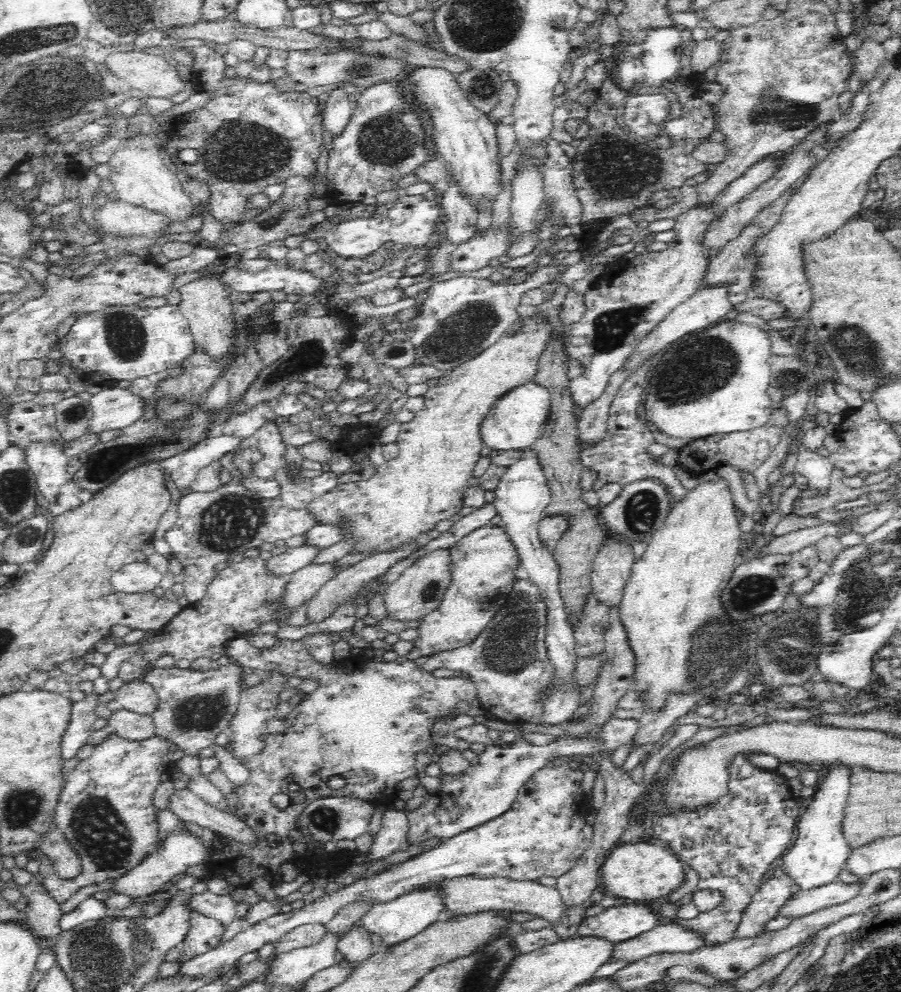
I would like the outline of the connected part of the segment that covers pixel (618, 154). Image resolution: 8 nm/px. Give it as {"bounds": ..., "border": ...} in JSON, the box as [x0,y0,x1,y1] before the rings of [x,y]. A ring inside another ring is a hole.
{"bounds":[572,54,715,251],"border":[[[616,54],[605,62],[608,78],[604,81],[604,86],[598,88],[596,102],[587,108],[588,114],[583,122],[590,124],[590,130],[576,143],[578,150],[572,158],[572,185],[583,209],[581,226],[584,231],[579,245],[581,251],[592,247],[594,244],[592,239],[604,230],[605,224],[614,222],[618,216],[624,216],[624,214],[631,216],[634,211],[648,206],[648,200],[655,192],[664,190],[669,193],[679,190],[689,177],[704,173],[707,164],[693,158],[693,149],[715,130],[715,108],[702,101],[701,97],[690,98],[692,91],[688,94],[686,90],[678,92],[678,100],[684,98],[680,100],[682,114],[666,122],[666,136],[672,142],[670,148],[650,146],[642,138],[632,136],[628,128],[612,126],[610,108],[624,106],[626,92],[628,92],[616,86],[616,80],[612,78],[614,74],[620,76],[620,66],[624,64],[620,64],[620,58],[616,58]],[[600,118],[602,122],[610,118],[606,120],[608,126],[600,124]]]}

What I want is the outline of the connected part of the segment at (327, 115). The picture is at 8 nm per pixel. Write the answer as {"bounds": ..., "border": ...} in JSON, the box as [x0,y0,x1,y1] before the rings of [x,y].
{"bounds":[323,86,353,138],"border":[[[341,86],[330,92],[325,102],[323,113],[323,130],[330,132],[336,138],[347,125],[353,113],[353,103],[350,102],[349,94]]]}

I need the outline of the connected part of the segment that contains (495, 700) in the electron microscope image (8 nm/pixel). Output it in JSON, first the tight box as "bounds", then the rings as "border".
{"bounds":[413,579,555,724],"border":[[[522,579],[516,582],[516,588],[510,594],[508,604],[496,614],[496,617],[487,624],[486,629],[482,630],[474,641],[466,646],[458,646],[458,648],[450,648],[450,650],[434,652],[430,656],[416,658],[413,662],[426,674],[431,674],[440,668],[466,674],[476,686],[476,698],[484,712],[496,716],[501,721],[538,724],[544,706],[540,692],[553,680],[555,672],[545,641],[547,626],[546,605],[539,588],[534,586],[529,579]]]}

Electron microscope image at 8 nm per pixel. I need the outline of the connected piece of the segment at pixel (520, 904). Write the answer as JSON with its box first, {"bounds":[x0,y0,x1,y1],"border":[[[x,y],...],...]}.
{"bounds":[442,875,591,939],"border":[[[476,875],[462,876],[452,879],[442,879],[445,904],[447,910],[455,915],[475,914],[488,911],[505,911],[511,913],[526,912],[538,918],[548,920],[561,939],[577,935],[578,926],[588,916],[591,903],[569,906],[564,903],[562,893],[556,887],[544,886],[540,882],[518,881],[506,877],[479,877]]]}

